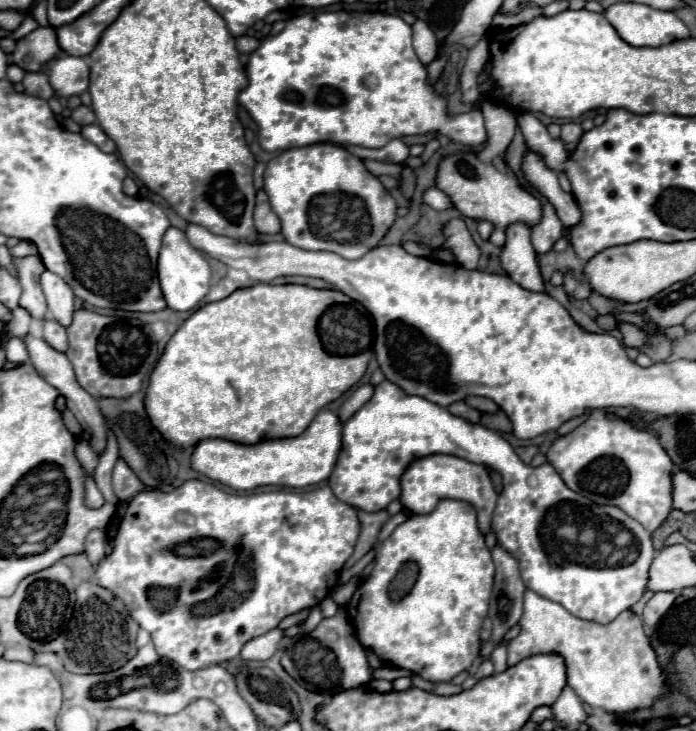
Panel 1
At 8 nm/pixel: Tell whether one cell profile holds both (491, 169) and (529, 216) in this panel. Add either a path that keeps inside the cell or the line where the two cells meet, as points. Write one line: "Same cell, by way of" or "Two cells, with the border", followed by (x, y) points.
Same cell, by way of (503, 196)

